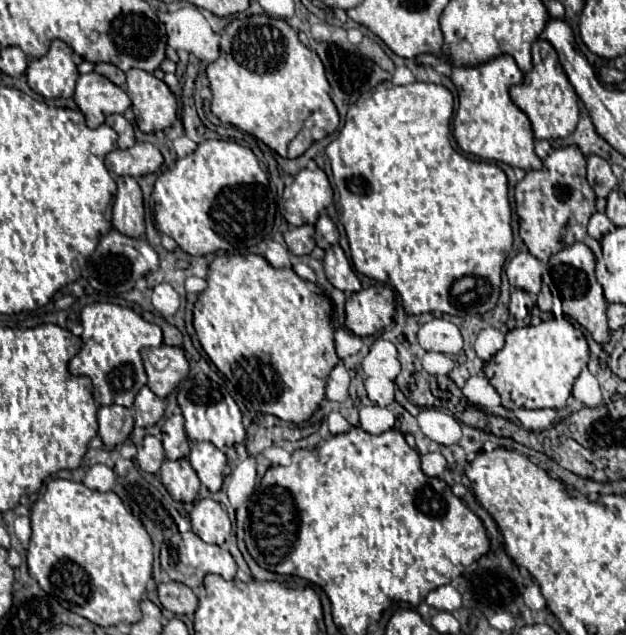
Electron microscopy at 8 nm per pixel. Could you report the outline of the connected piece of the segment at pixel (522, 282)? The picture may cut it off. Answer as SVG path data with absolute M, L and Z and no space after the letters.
M517 253L507 265L507 279L515 289L527 293L539 293L543 265L531 253Z

